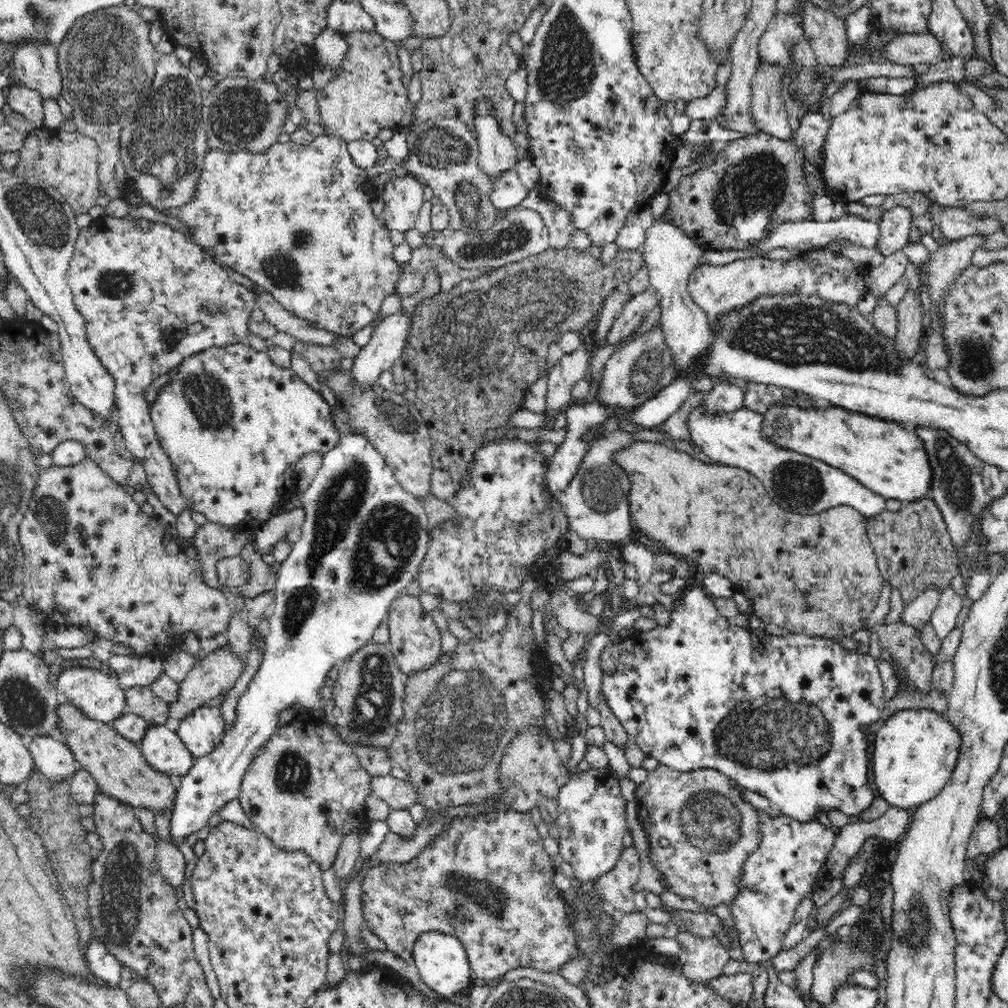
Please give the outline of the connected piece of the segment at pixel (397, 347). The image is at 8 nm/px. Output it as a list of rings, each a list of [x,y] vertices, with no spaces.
[[[400,310],[381,320],[370,340],[354,358],[351,374],[354,374],[356,386],[374,386],[380,374],[402,356],[412,315],[412,312]]]

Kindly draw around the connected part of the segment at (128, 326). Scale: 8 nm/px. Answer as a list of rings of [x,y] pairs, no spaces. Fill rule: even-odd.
[[[106,215],[94,224],[92,228],[80,229],[78,238],[76,238],[76,244],[74,244],[74,250],[72,252],[72,258],[67,271],[68,286],[72,289],[72,300],[80,316],[84,317],[86,336],[88,337],[88,344],[92,345],[94,353],[104,368],[108,369],[108,373],[112,376],[112,380],[116,381],[114,386],[114,397],[116,397],[116,406],[118,406],[118,427],[124,432],[122,434],[123,439],[126,440],[125,445],[130,457],[136,457],[140,462],[138,464],[144,467],[149,486],[155,495],[161,500],[161,503],[172,514],[178,516],[184,508],[187,508],[184,497],[180,496],[180,487],[176,484],[176,473],[172,469],[172,463],[168,460],[168,455],[164,452],[160,441],[158,440],[154,423],[152,422],[151,407],[148,406],[148,402],[144,400],[144,394],[142,390],[146,390],[154,378],[158,378],[160,374],[166,374],[170,370],[176,368],[185,358],[192,355],[202,353],[203,350],[211,349],[212,347],[223,347],[229,344],[236,344],[238,342],[245,342],[248,335],[248,324],[250,314],[257,308],[256,299],[254,299],[254,293],[242,284],[238,284],[230,280],[230,276],[224,271],[224,268],[220,267],[220,264],[206,253],[203,248],[194,241],[194,238],[187,238],[187,235],[180,233],[172,229],[166,223],[150,222],[146,219],[126,220],[126,217],[112,218]]]

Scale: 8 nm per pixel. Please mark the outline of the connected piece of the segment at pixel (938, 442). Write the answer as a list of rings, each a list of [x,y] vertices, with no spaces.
[[[924,426],[915,428],[915,431],[924,443],[931,465],[930,498],[939,506],[954,546],[964,546],[964,542],[976,538],[976,533],[972,533],[972,522],[976,522],[976,514],[980,514],[984,506],[988,506],[994,498],[1000,498],[1004,490],[1007,490],[1000,480],[1000,469],[981,461],[965,444],[945,430]]]

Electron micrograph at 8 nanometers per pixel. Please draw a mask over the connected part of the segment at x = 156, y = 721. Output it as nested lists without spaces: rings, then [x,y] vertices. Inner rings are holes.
[[[148,686],[125,690],[125,712],[141,716],[152,725],[164,725],[168,720],[168,703],[156,696]]]

